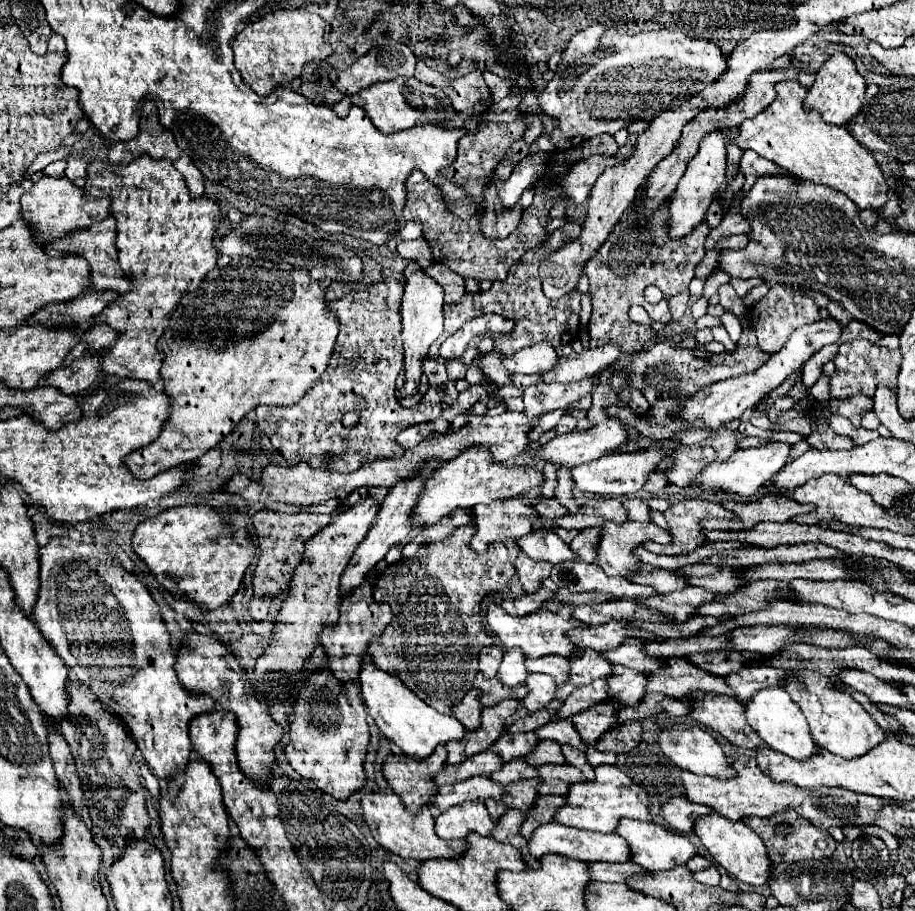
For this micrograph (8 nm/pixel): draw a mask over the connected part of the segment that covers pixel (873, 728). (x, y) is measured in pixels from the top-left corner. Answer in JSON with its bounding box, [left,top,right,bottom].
[789,669,887,759]

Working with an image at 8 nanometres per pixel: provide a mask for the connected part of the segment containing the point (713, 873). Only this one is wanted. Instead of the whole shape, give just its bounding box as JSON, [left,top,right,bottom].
[693,865,719,885]

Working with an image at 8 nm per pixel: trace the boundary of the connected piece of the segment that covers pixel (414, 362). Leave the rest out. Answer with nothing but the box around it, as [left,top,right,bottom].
[399,261,443,397]

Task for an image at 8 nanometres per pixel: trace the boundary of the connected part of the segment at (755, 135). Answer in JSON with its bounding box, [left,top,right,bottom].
[733,81,887,211]

